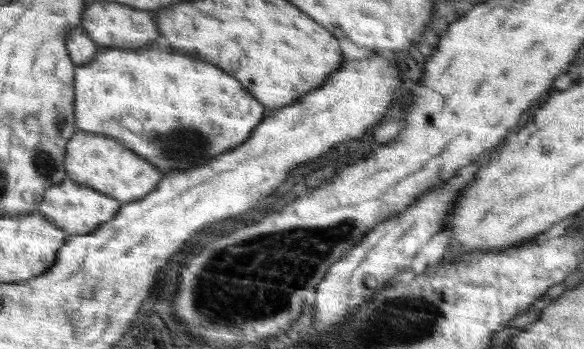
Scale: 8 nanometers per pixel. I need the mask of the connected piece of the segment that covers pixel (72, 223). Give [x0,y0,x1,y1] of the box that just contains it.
[38,178,122,235]

